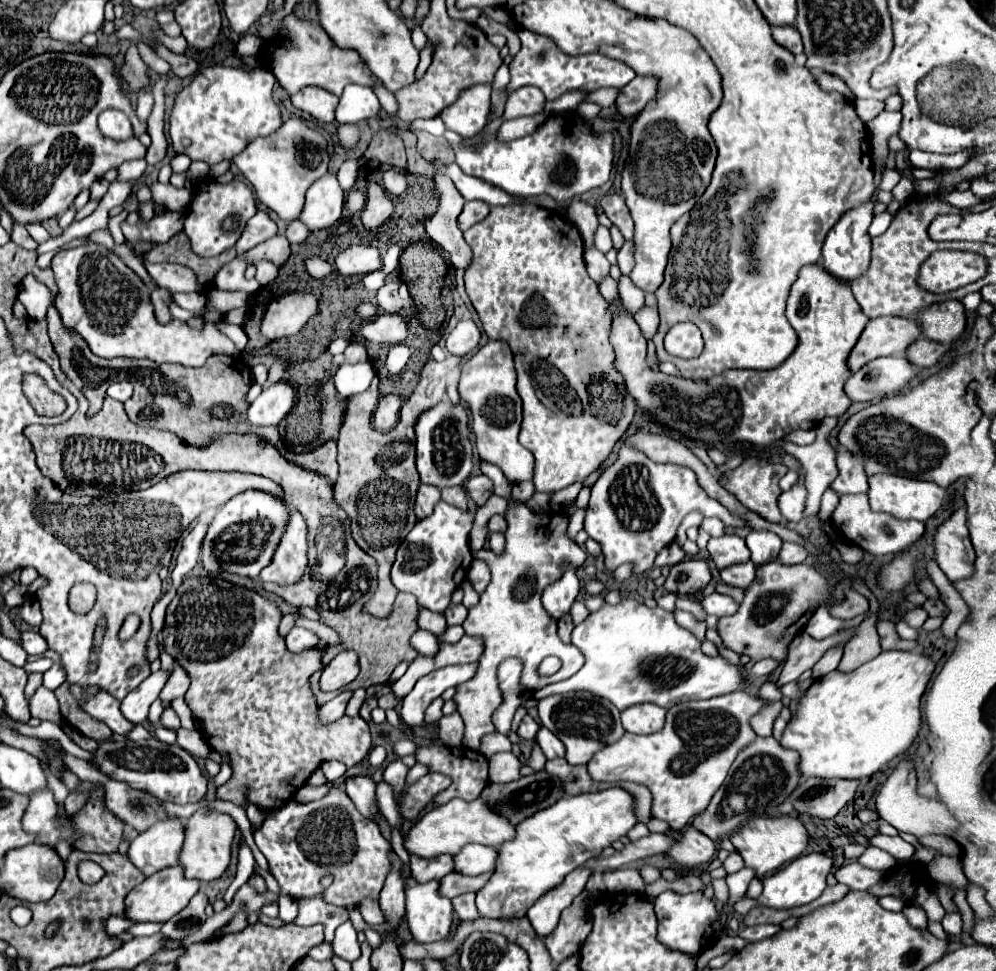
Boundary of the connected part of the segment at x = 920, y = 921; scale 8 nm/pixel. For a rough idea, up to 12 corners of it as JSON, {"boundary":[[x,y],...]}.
{"boundary":[[905,906],[901,912],[917,930],[927,930],[921,908]]}

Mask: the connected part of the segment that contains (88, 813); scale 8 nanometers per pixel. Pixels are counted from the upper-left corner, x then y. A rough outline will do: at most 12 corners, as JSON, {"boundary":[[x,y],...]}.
{"boundary":[[103,790],[73,816],[77,850],[117,852],[125,824]]}

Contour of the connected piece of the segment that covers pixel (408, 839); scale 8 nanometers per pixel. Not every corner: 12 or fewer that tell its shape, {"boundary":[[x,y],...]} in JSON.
{"boundary":[[449,800],[405,832],[407,854],[501,846],[513,826],[481,800]]}

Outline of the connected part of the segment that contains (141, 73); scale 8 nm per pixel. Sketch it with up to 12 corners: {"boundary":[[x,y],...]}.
{"boundary":[[135,44],[119,76],[133,92],[149,86],[149,68]]}

